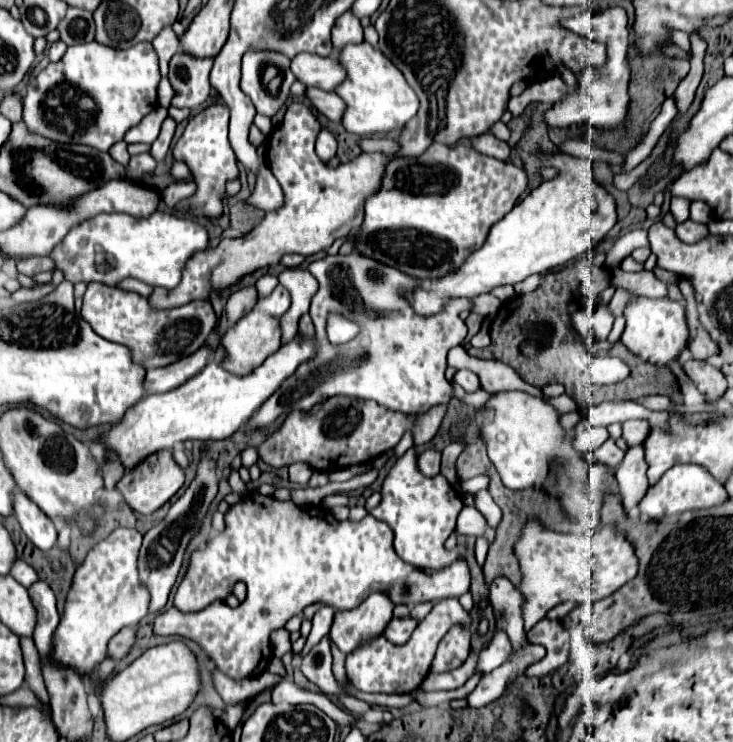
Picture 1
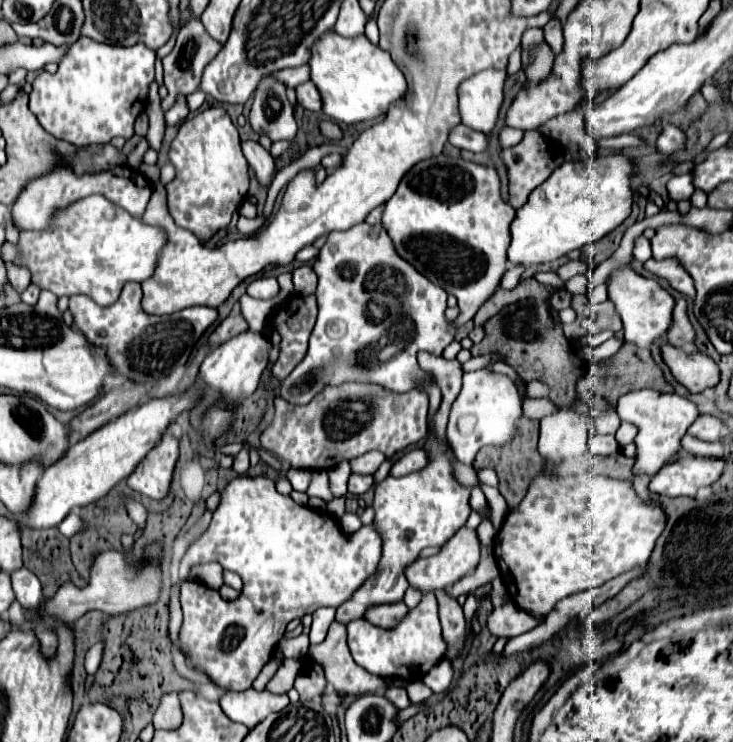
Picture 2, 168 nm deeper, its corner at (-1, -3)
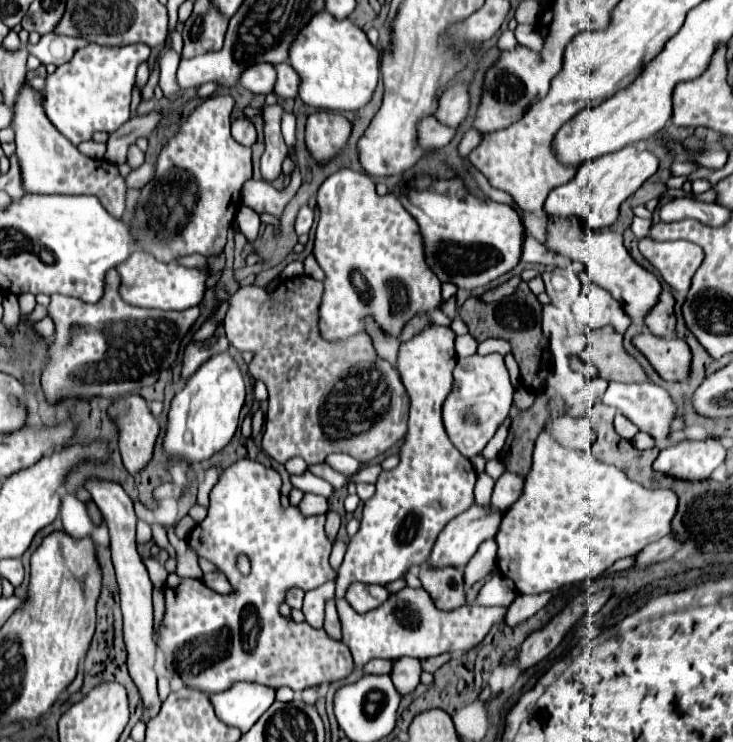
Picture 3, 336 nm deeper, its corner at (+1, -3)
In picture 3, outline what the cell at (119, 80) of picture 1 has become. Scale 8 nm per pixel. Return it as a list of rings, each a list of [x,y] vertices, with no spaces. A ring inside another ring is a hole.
[[[89,43],[87,47],[79,49],[69,63],[59,65],[53,75],[45,77],[45,115],[73,145],[89,141],[97,131],[117,131],[125,121],[129,121],[129,103],[135,85],[135,73],[139,63],[145,63],[147,59],[149,47],[143,43],[125,47]]]

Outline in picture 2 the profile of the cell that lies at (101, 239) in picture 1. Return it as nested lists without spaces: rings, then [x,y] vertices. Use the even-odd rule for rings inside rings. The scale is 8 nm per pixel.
[[[89,195],[63,209],[55,209],[55,213],[51,215],[49,229],[43,229],[43,231],[21,229],[17,245],[9,241],[1,245],[1,259],[17,267],[27,267],[31,271],[31,283],[55,293],[57,297],[63,297],[63,295],[69,297],[69,295],[81,293],[91,297],[97,305],[105,307],[119,297],[127,281],[141,283],[147,277],[151,277],[163,245],[165,245],[163,229],[145,225],[141,219],[131,217],[125,209],[111,205],[111,201],[107,201],[103,195]]]

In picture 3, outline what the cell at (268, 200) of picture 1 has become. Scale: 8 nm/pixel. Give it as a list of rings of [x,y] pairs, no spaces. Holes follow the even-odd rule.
[[[241,117],[237,121],[231,123],[231,133],[233,133],[233,139],[239,143],[239,145],[245,145],[245,147],[253,147],[257,143],[257,133],[255,133],[255,127],[249,119]]]

